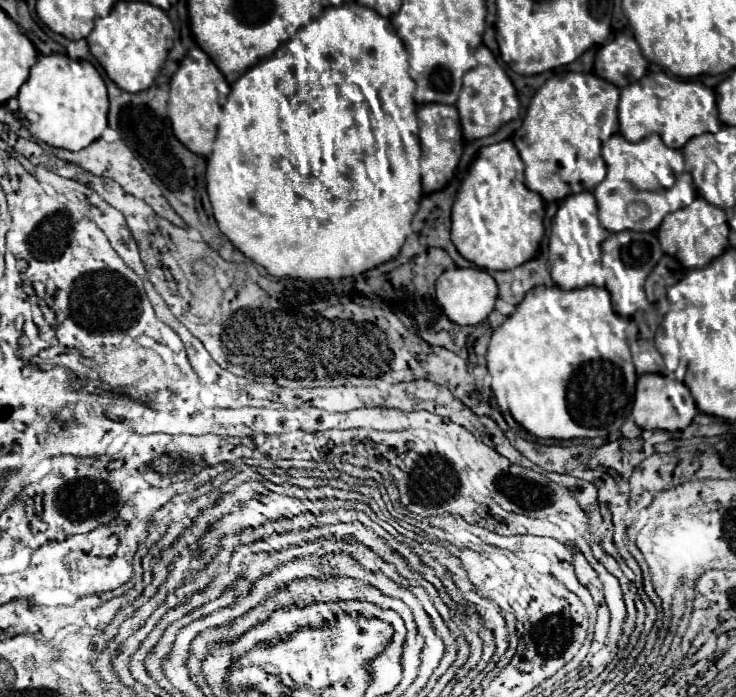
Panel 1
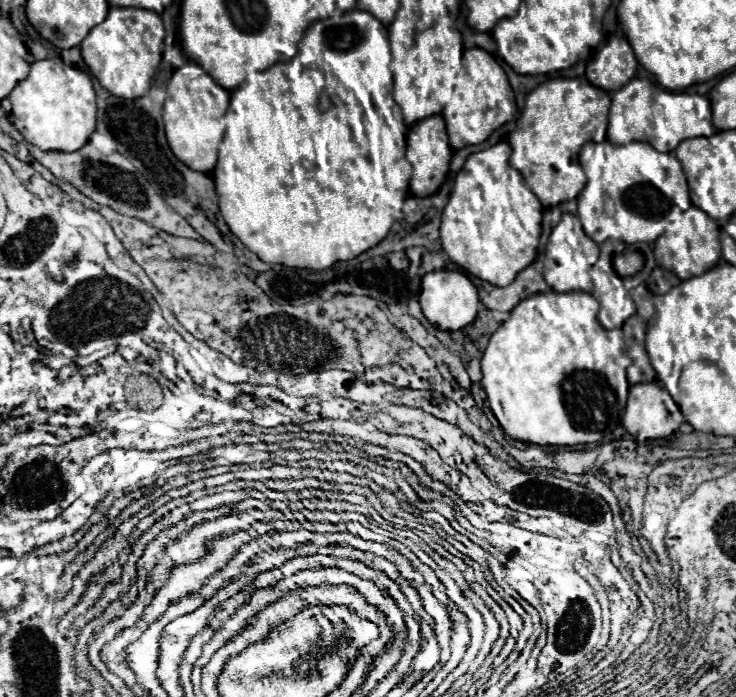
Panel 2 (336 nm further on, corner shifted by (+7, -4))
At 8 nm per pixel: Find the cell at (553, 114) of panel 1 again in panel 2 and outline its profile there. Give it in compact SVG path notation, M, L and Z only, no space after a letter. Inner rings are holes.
M584 75L548 79L526 97L524 111L508 139L512 148L510 164L524 175L530 191L544 207L576 199L584 189L588 177L580 167L578 153L586 141L602 143L606 139L609 101L610 94L590 85Z

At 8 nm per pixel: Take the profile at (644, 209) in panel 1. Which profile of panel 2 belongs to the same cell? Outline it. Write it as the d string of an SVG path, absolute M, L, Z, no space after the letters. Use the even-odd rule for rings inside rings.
M586 143L580 151L580 163L588 175L588 183L578 195L578 217L586 235L596 243L606 239L652 243L664 233L664 227L682 213L682 207L676 203L678 197L686 195L686 209L690 207L688 183L680 161L674 153L656 151L650 143Z

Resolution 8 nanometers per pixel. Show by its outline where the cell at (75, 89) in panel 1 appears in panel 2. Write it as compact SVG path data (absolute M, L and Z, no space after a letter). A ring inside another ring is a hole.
M60 57L34 61L26 81L18 83L10 93L11 117L14 127L24 139L42 151L78 151L96 129L96 95L90 77L68 67Z

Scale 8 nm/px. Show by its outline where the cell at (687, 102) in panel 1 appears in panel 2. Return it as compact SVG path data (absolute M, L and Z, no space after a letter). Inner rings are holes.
M633 78L622 89L612 93L606 139L610 143L646 141L658 151L674 151L680 141L692 137L710 137L714 133L710 101L698 93L674 93L650 79Z

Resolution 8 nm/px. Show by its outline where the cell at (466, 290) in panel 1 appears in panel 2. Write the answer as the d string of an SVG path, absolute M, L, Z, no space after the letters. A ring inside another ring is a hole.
M432 271L426 273L422 279L422 293L420 293L420 305L422 305L422 313L424 317L440 329L448 329L448 331L456 331L466 327L468 323L472 323L472 319L478 313L478 289L476 285L470 281L467 274L461 271Z

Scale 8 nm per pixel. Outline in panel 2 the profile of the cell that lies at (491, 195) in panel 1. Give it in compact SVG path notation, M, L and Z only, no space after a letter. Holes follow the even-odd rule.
M502 141L466 159L456 175L456 185L442 211L440 225L442 249L450 261L498 287L512 283L512 279L536 259L542 231L542 205L528 189L520 171L508 163L510 153L510 145Z

